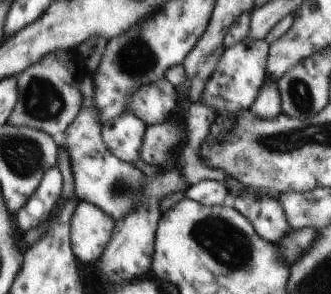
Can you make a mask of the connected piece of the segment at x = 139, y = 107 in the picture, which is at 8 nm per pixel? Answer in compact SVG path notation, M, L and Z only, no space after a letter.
M165 78L137 87L129 99L129 109L146 126L162 124L177 111L177 96L173 85Z

